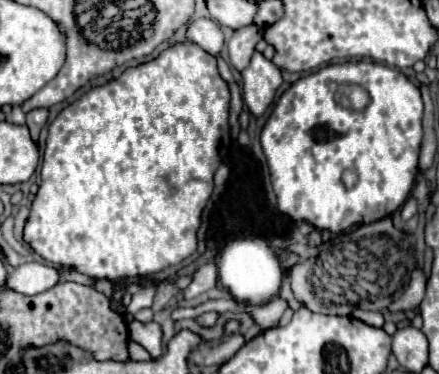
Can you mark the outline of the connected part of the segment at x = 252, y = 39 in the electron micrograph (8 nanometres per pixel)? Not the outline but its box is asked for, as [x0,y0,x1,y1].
[227,25,261,71]

